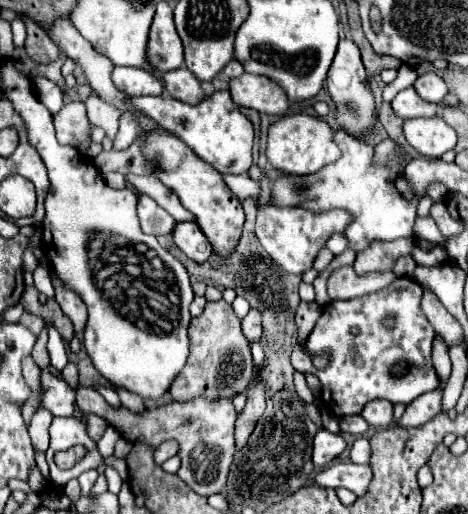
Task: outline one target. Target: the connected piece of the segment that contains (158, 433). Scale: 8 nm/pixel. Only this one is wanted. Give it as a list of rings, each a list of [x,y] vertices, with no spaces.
[[[78,388],[78,406],[82,408],[84,414],[96,414],[100,418],[104,418],[108,424],[112,424],[126,440],[130,440],[132,444],[134,442],[140,442],[144,440],[146,444],[152,444],[154,448],[158,444],[162,444],[164,440],[178,440],[180,444],[180,452],[178,456],[182,458],[182,466],[178,470],[178,476],[200,496],[212,496],[212,494],[218,494],[222,492],[224,484],[226,484],[226,478],[228,478],[228,468],[232,464],[232,456],[234,456],[234,450],[236,450],[236,444],[234,444],[234,422],[236,422],[236,410],[232,406],[232,400],[204,400],[202,396],[196,398],[196,400],[188,400],[188,402],[172,402],[168,406],[160,406],[156,410],[146,410],[144,414],[134,414],[126,408],[120,408],[120,410],[114,410],[94,388]]]

